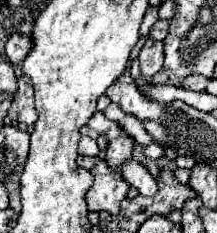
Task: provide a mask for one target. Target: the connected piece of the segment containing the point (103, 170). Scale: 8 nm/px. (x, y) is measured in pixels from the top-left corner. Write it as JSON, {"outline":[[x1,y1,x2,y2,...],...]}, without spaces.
{"outline":[[82,158,82,160,84,166,94,174,94,184,86,194,88,210,94,212,106,210,110,214,118,214,120,202,126,198,130,186,104,160,100,158,94,158,94,162,90,162,90,158]]}

